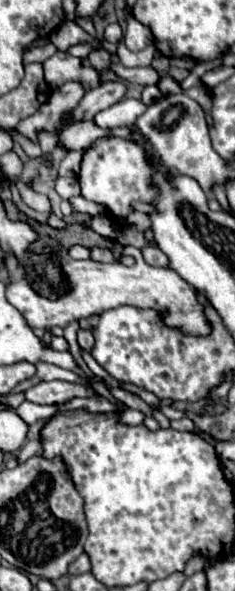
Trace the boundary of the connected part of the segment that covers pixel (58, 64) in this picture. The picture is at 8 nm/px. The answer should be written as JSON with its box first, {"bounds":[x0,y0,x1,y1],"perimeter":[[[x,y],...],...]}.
{"bounds":[42,51,102,91],"perimeter":[[[58,51],[50,59],[46,59],[42,63],[42,67],[44,67],[44,79],[50,87],[60,87],[62,83],[68,83],[74,79],[78,79],[78,83],[82,83],[82,87],[86,87],[86,91],[102,85],[98,69],[94,69],[84,59],[62,53],[62,51]]]}

